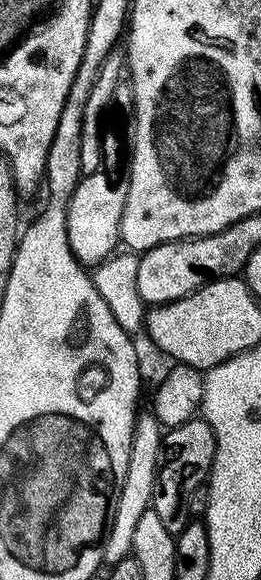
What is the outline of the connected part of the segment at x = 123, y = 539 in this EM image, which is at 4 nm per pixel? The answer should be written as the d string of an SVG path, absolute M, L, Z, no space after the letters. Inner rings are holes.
M151 411L141 412L136 418L136 426L132 432L130 463L126 463L126 479L122 483L118 511L114 511L114 527L110 527L110 535L106 542L111 554L127 556L132 552L134 531L138 528L138 519L142 519L142 511L146 511L152 504L156 486L156 469L160 465L161 444L162 426L160 421Z

